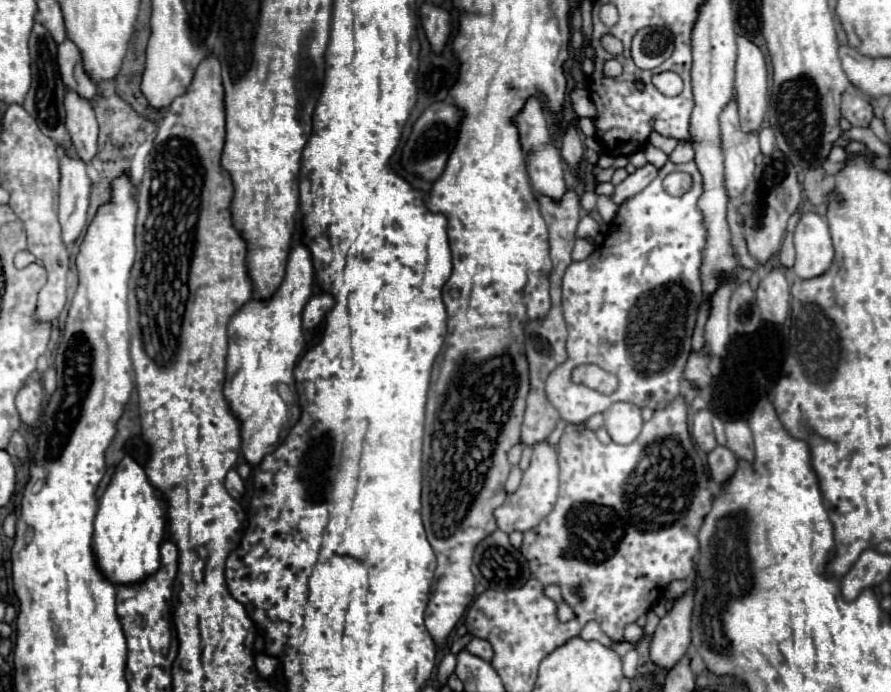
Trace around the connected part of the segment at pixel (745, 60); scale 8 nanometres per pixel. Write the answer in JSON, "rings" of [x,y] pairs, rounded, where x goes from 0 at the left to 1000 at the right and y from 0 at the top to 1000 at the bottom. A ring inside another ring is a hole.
{"rings":[[[828,53],[826,85],[826,149],[831,160],[833,189],[853,186],[862,158],[862,103],[853,68],[840,53]]]}

